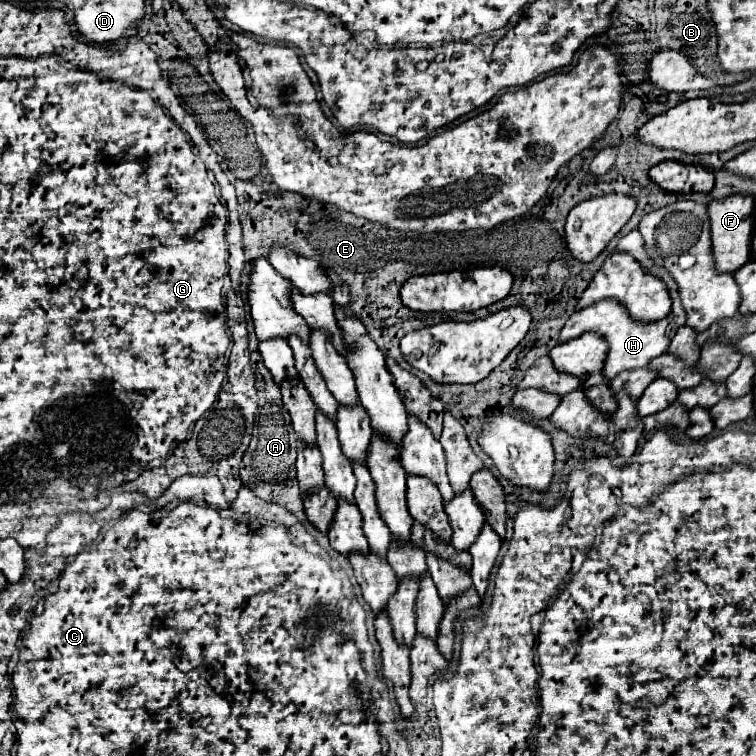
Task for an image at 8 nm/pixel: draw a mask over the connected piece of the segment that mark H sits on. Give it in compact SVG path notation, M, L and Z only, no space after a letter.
M646 257L646 271L658 279L662 279L666 285L670 285L670 293L672 293L672 313L662 319L662 321L656 321L656 323L650 323L650 325L642 325L642 323L636 323L634 319L628 317L628 313L616 303L616 301L598 301L582 311L576 311L568 321L566 325L562 327L560 331L560 341L570 341L586 331L594 331L598 333L606 343L608 343L608 357L604 361L604 369L602 369L602 375L606 381L612 381L616 375L620 375L622 371L634 371L634 369L642 369L648 365L650 359L654 357L660 357L668 351L668 345L672 341L672 337L676 335L678 327L682 327L686 323L686 313L682 311L682 303L678 299L678 287L674 283L674 279L670 279L668 271L662 271L660 267L656 267L654 263L650 263L650 259Z

